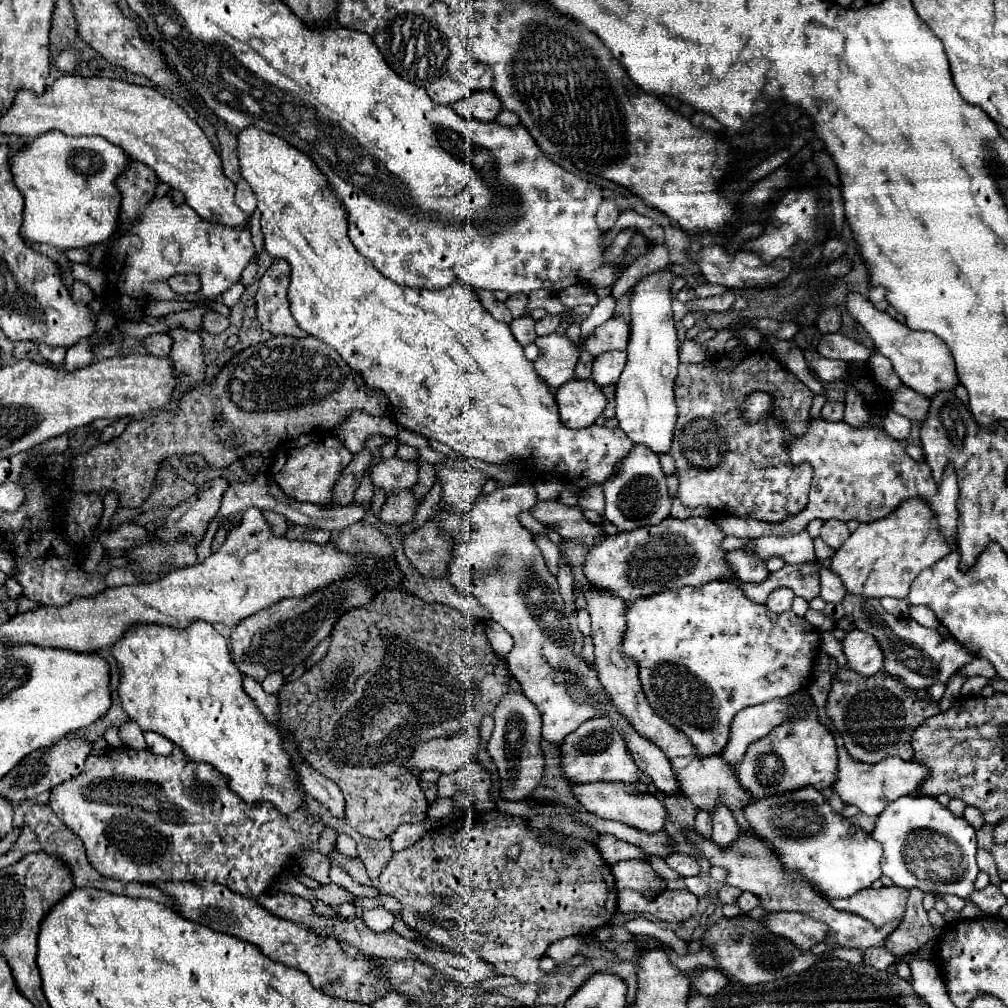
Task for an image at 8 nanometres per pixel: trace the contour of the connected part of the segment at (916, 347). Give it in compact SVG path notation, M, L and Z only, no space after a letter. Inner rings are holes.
M848 292L846 296L846 310L848 314L868 332L868 336L874 340L874 346L880 354L890 358L894 372L902 380L902 384L910 386L918 394L934 396L938 390L952 390L958 384L954 360L950 356L950 350L944 346L940 338L936 338L932 332L918 332L910 330L906 324L892 318L888 312L878 312L870 300L860 296L858 292Z

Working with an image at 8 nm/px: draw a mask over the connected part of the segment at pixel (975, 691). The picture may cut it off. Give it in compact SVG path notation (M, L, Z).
M970 676L970 678L966 678L966 682L962 684L962 696L980 696L980 690L986 686L986 684L990 684L990 680L988 678L984 678L984 676Z

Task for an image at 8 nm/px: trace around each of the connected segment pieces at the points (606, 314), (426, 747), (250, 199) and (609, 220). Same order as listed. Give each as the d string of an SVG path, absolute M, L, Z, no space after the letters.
M611 296L605 297L592 308L588 317L581 322L581 334L579 345L582 347L584 338L586 338L594 328L600 326L610 319L616 307L615 299Z
M476 726L476 728L462 730L460 734L454 736L434 738L420 744L412 752L408 766L418 768L420 772L428 768L436 768L448 774L476 760L478 752L480 752L480 728Z
M240 180L238 186L236 186L236 206L240 210L244 210L246 214L252 214L256 210L256 196L252 192L252 188L248 186L246 180Z
M604 200L604 202L600 204L600 208L598 208L598 214L596 214L598 226L606 230L608 226L614 226L616 218L618 218L618 208L616 208L616 204L610 202L610 200Z

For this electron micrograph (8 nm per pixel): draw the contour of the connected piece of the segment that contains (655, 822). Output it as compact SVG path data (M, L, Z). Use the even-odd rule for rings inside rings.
M592 782L592 784L580 784L572 786L574 796L580 800L584 810L606 818L606 820L618 820L626 826L632 826L636 830L646 830L648 834L660 832L668 824L668 810L666 806L652 794L640 794L632 784L626 782Z

